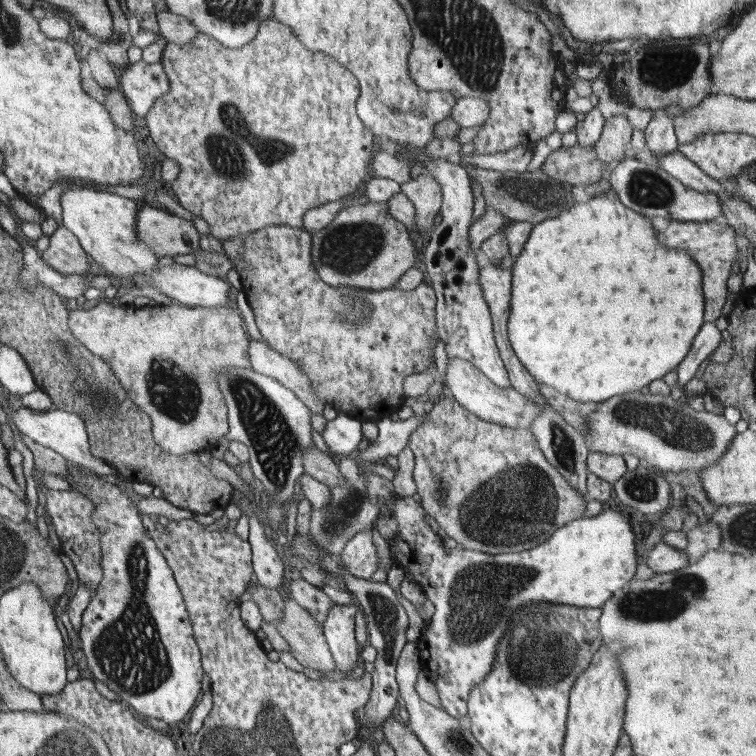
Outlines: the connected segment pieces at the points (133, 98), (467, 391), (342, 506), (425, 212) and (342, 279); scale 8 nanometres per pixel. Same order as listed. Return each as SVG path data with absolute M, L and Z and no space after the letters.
M140 60L118 72L119 89L137 118L143 119L158 97L170 91L163 64Z
M448 357L445 383L447 394L454 396L463 407L473 411L474 415L480 419L485 419L487 422L497 423L512 429L529 429L535 416L544 411L544 406L536 406L534 402L530 402L526 396L522 396L512 385L510 388L496 386L490 378L478 370L478 367L466 359Z
M349 455L337 458L338 470L343 476L343 484L330 490L330 503L326 507L319 509L312 505L310 511L310 538L316 540L316 544L320 544L320 548L325 548L330 555L340 557L345 544L362 530L372 530L374 520L383 509L377 503L370 502L366 479L361 474L359 468L360 460L356 455Z
M422 174L400 185L402 192L414 204L415 226L420 232L435 227L434 220L442 208L442 186L430 174Z
M372 202L364 205L342 208L334 221L325 229L313 233L313 259L314 268L318 272L322 282L330 286L352 286L352 288L366 288L366 290L382 290L394 287L402 274L416 268L420 260L423 244L405 226L404 223L394 219L390 210L387 210L387 202Z

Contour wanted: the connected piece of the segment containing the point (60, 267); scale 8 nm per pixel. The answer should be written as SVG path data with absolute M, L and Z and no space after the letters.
M57 230L50 236L48 249L41 251L42 260L63 275L88 274L88 258L79 240L68 230Z

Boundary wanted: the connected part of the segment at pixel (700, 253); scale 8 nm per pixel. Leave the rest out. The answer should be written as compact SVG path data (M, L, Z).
M723 220L706 222L669 221L661 224L656 231L656 238L666 248L676 248L692 256L692 260L702 270L702 292L704 292L704 323L715 322L722 315L728 292L727 280L731 267L739 258L739 250L735 239L736 230Z

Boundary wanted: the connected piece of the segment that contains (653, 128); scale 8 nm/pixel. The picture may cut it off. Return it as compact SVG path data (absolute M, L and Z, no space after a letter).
M666 107L655 111L646 129L644 129L646 147L652 155L664 156L679 147L674 128L674 117L671 118Z

